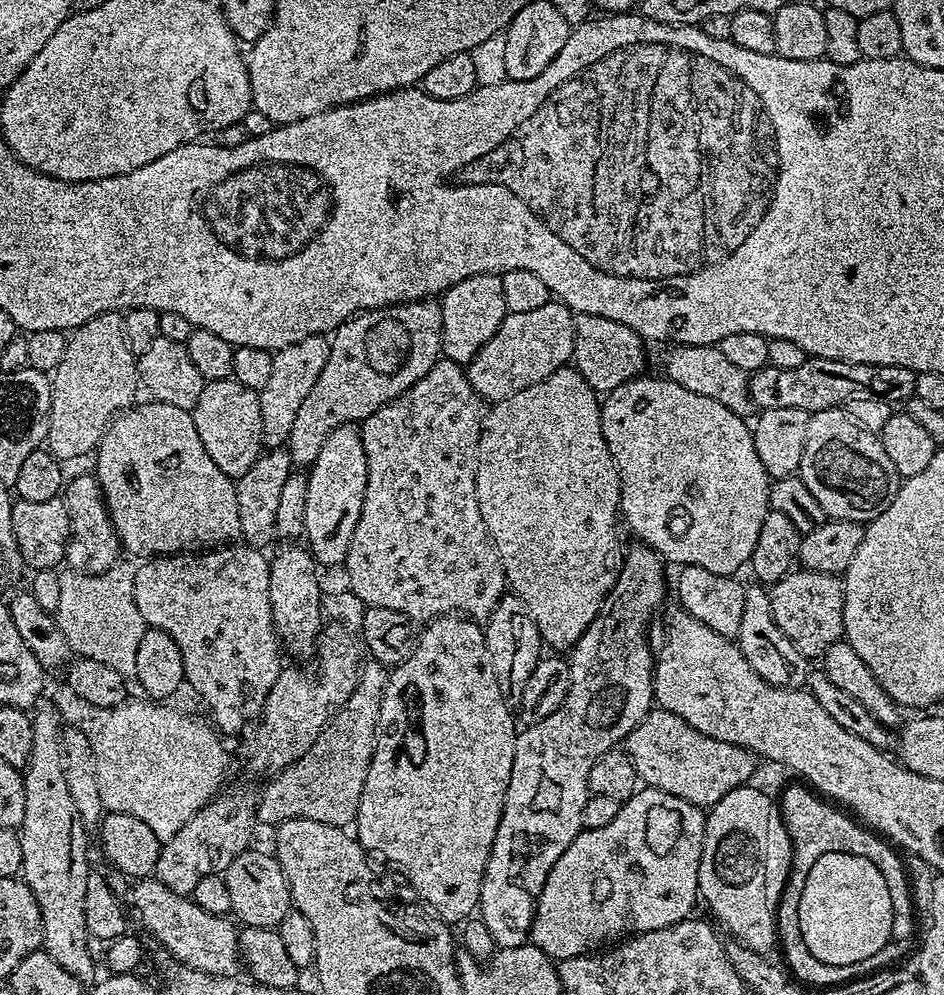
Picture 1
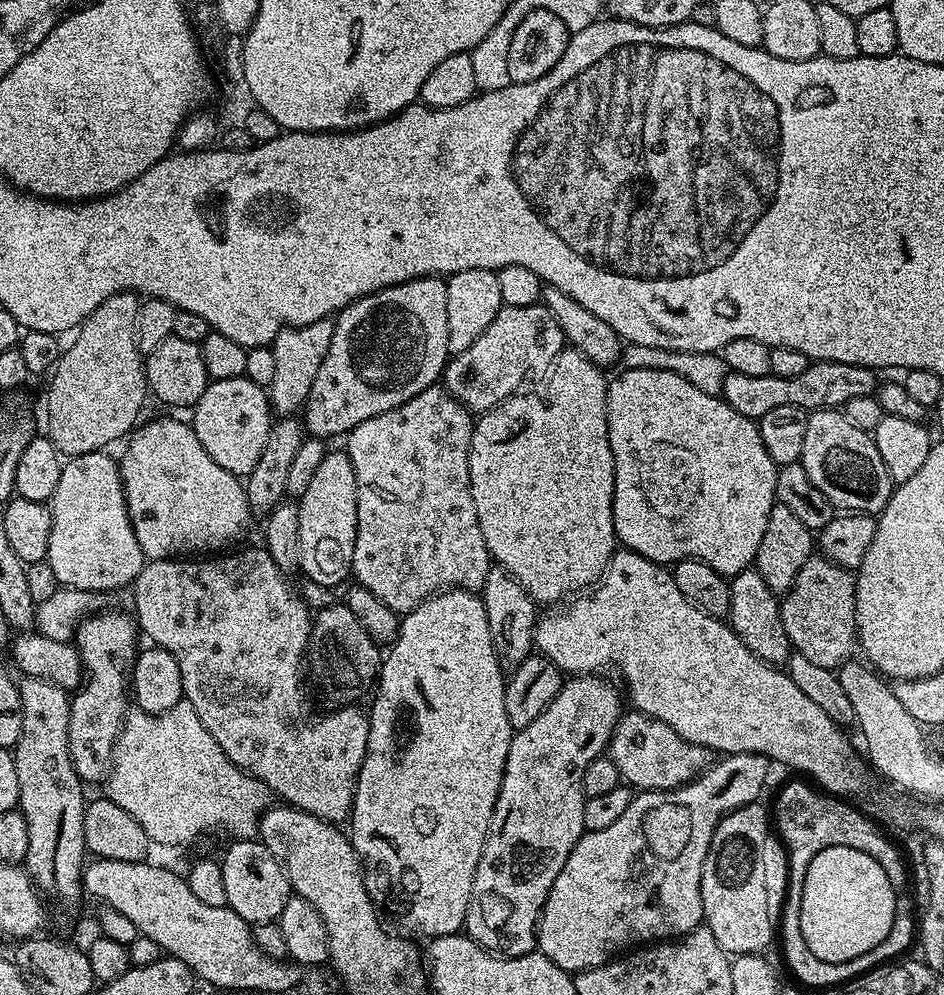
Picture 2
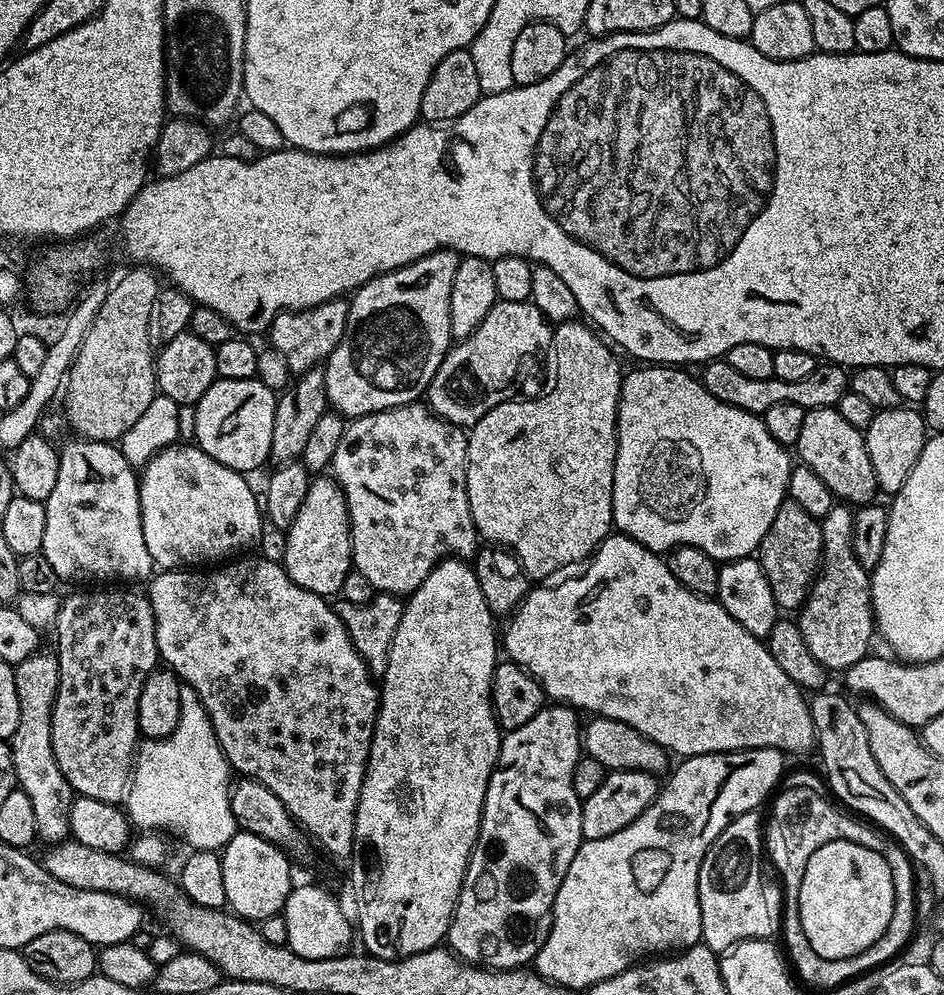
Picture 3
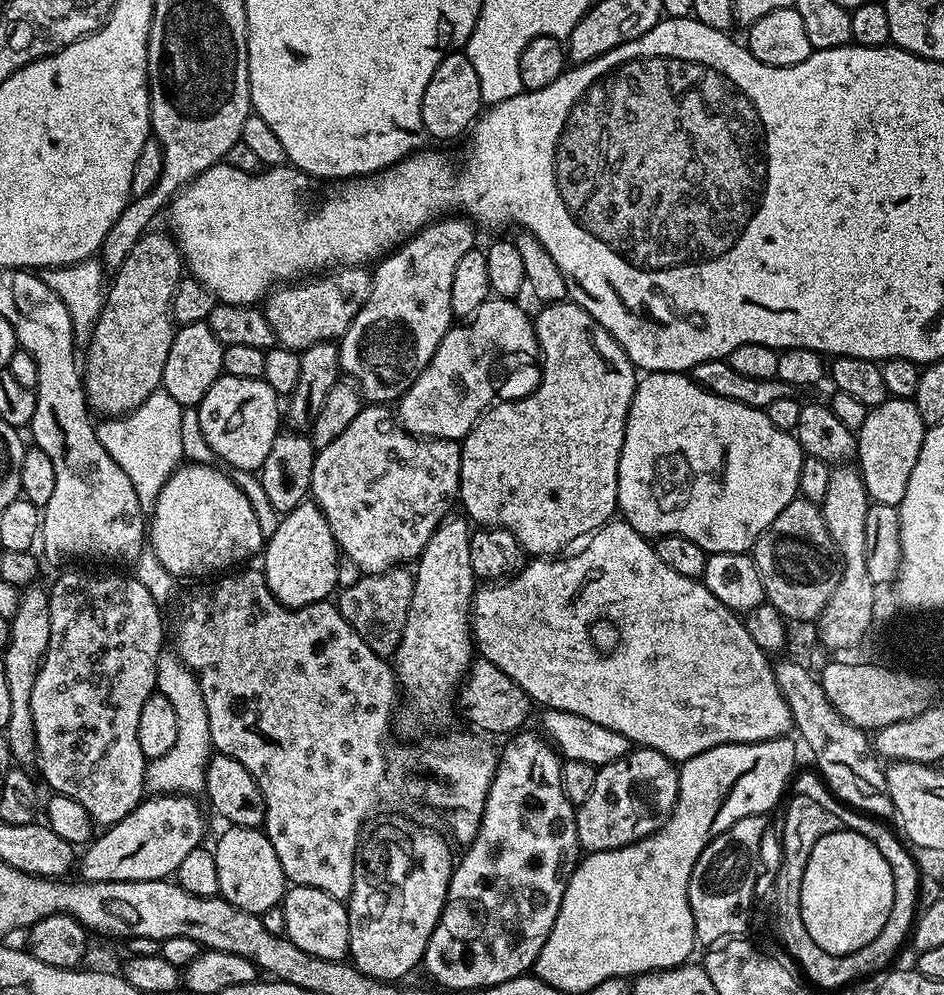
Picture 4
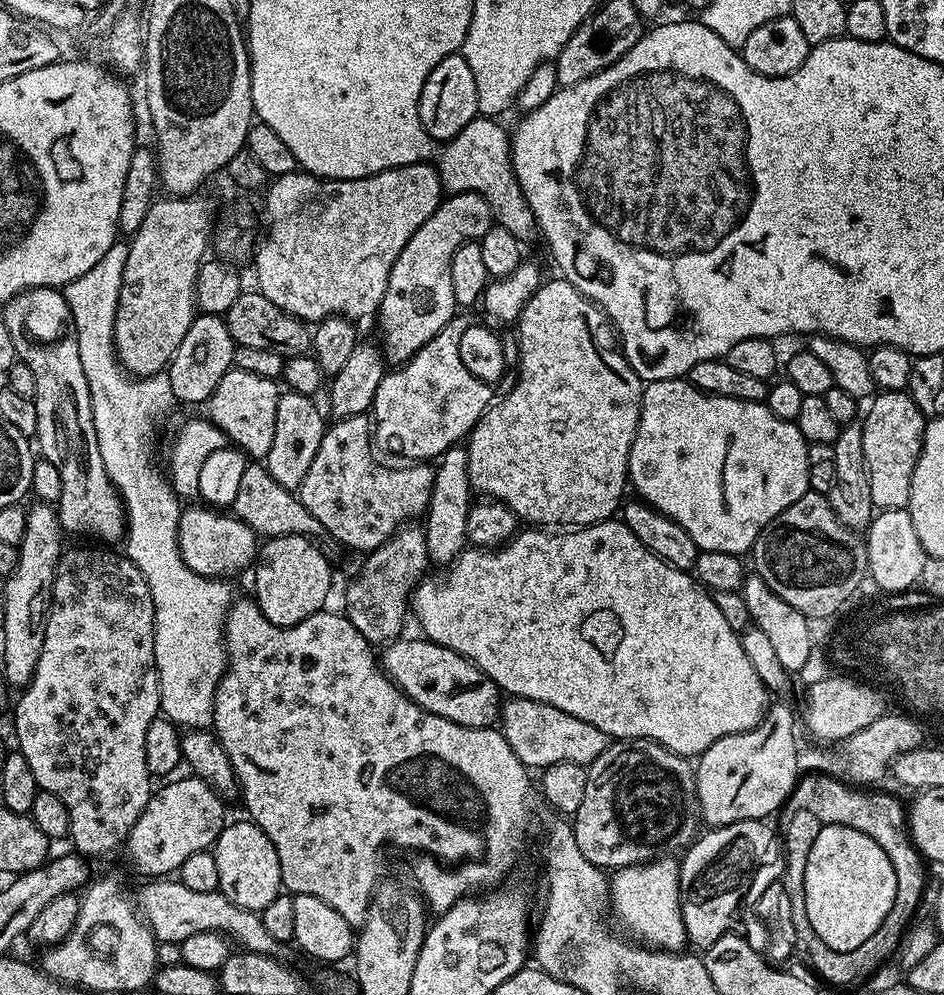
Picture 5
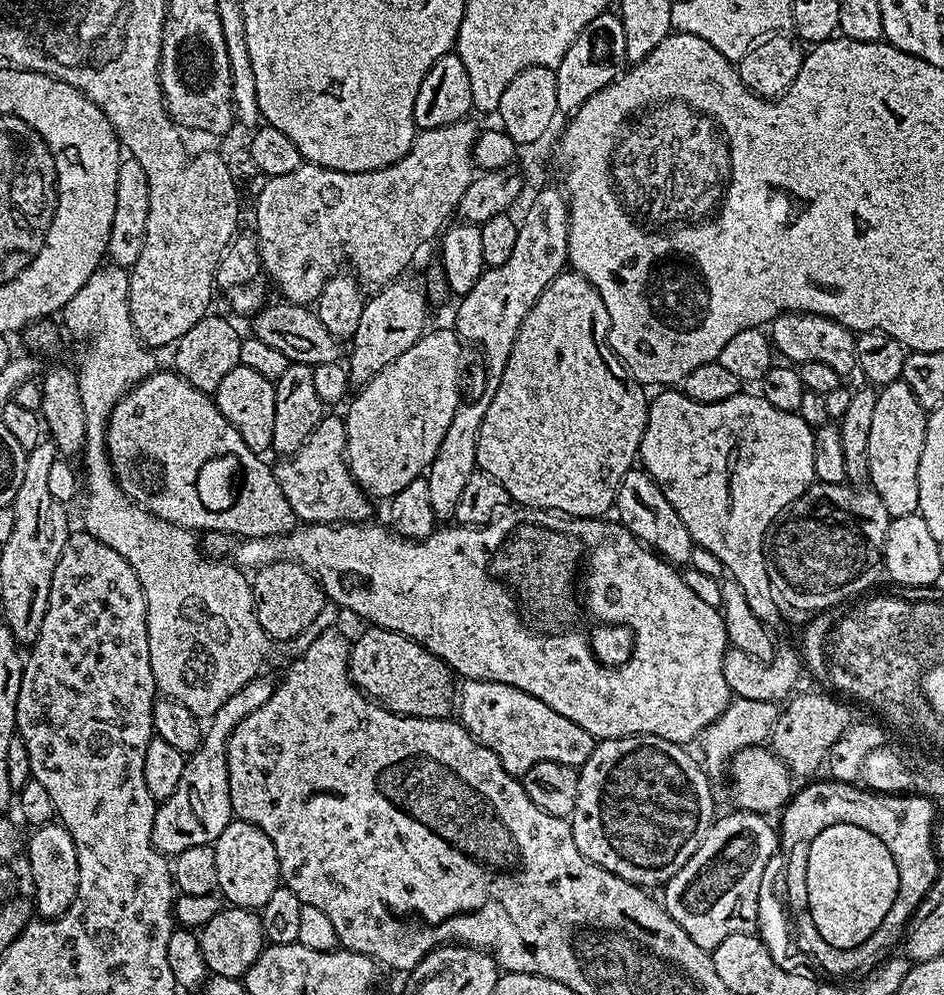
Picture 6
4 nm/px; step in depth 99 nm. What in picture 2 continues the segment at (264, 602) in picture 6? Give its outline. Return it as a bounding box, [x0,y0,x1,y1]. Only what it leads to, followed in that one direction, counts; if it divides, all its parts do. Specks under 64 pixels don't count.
[298,450,358,589]

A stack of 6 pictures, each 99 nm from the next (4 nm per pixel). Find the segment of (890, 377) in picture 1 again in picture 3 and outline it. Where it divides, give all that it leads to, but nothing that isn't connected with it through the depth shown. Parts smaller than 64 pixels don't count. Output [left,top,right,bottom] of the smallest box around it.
[702,358,850,414]

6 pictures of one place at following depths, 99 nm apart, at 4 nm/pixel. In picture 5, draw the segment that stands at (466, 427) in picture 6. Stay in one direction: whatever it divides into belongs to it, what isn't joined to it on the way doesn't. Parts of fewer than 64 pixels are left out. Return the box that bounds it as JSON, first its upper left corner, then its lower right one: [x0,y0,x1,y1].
[422,446,474,566]

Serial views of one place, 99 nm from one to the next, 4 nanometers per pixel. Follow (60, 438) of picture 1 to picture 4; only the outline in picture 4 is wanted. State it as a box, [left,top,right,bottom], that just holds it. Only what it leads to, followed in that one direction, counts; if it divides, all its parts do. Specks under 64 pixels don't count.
[82,230,185,418]

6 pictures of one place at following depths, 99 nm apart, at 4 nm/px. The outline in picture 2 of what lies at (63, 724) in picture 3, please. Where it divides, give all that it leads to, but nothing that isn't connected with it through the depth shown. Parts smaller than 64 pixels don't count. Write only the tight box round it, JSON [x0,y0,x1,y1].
[70,610,138,785]

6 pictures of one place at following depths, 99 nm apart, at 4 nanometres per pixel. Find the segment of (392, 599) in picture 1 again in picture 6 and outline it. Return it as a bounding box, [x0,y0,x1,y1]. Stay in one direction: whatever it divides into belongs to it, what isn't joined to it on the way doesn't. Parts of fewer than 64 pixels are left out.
[274,415,372,524]

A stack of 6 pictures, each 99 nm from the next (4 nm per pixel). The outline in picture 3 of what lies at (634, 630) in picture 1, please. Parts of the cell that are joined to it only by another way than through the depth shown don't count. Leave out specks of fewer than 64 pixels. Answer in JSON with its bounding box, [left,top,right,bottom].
[446,702,584,970]

